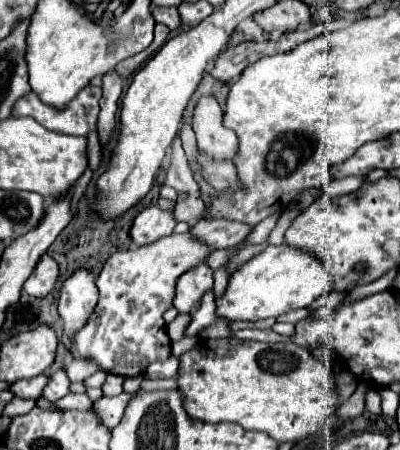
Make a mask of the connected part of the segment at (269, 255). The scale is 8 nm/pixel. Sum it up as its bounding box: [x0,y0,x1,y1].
[216,243,332,321]

